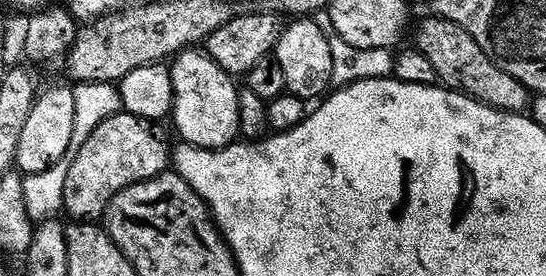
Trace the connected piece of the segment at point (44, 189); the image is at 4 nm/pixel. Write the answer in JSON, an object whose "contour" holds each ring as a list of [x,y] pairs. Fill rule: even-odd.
{"contour":[[[82,82],[72,90],[74,96],[74,134],[70,140],[70,148],[62,160],[58,160],[56,166],[46,168],[41,174],[29,174],[23,179],[25,211],[33,223],[39,224],[55,219],[64,209],[64,189],[66,188],[66,176],[70,176],[70,164],[74,164],[76,154],[94,136],[94,128],[112,117],[121,109],[120,96],[117,87],[111,82]]]}

